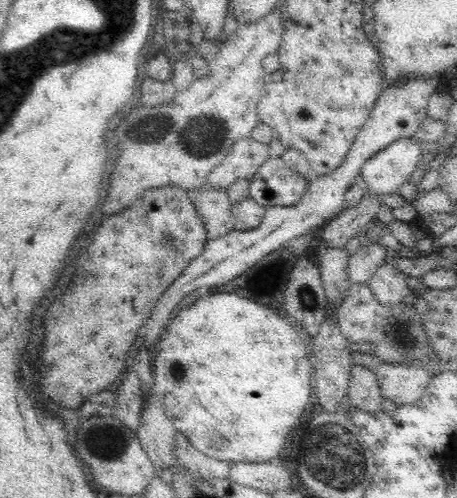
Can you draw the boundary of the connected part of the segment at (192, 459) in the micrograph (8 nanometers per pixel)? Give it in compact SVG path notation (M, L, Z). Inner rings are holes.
M175 434L175 461L179 468L188 469L195 478L203 480L224 479L229 476L232 464L208 458L188 442L184 434Z

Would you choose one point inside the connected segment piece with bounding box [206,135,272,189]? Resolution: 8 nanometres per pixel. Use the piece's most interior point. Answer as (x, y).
(247, 154)

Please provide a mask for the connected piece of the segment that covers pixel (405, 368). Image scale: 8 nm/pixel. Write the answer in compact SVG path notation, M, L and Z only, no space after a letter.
M378 363L375 373L382 398L388 398L397 407L420 400L432 377L424 367L404 363Z

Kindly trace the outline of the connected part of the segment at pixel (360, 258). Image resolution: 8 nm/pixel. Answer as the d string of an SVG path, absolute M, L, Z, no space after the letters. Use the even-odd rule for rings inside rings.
M378 238L376 243L370 242L361 246L356 253L350 255L347 277L351 284L362 284L362 282L369 281L376 269L385 264L386 249L389 250L388 246L382 244Z

